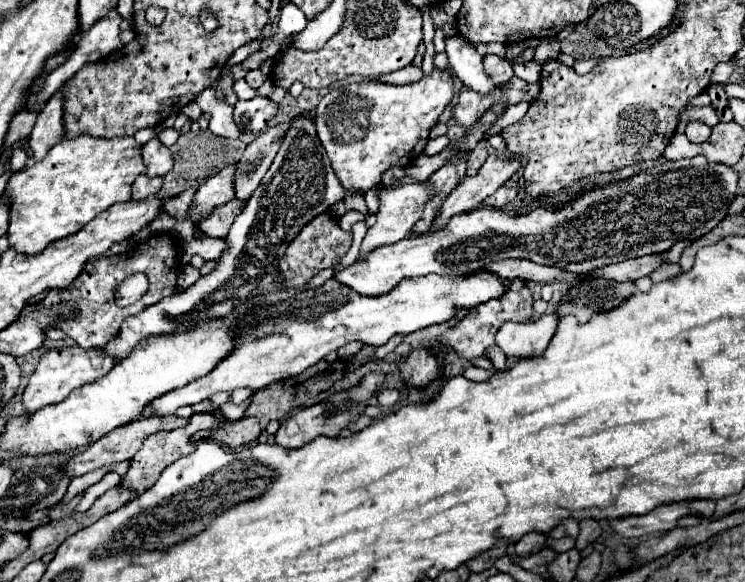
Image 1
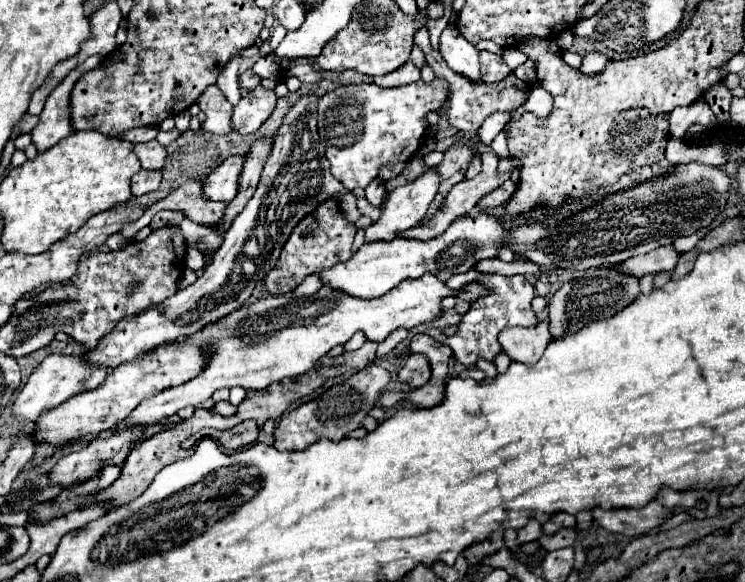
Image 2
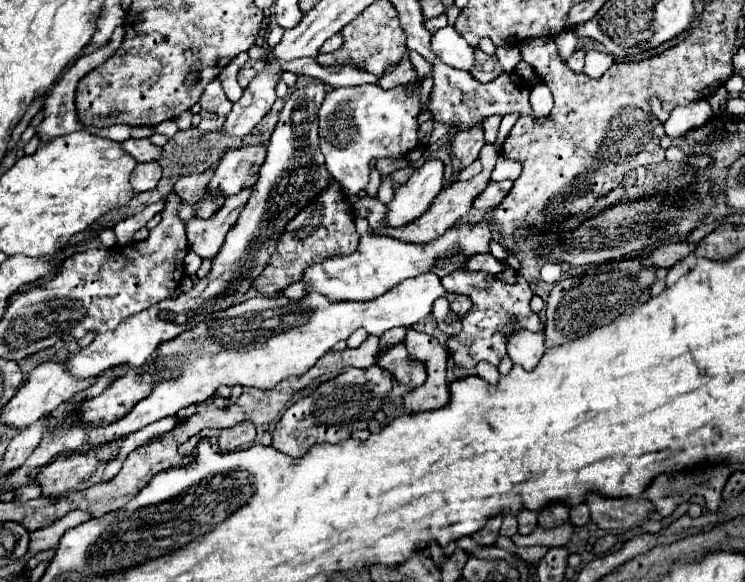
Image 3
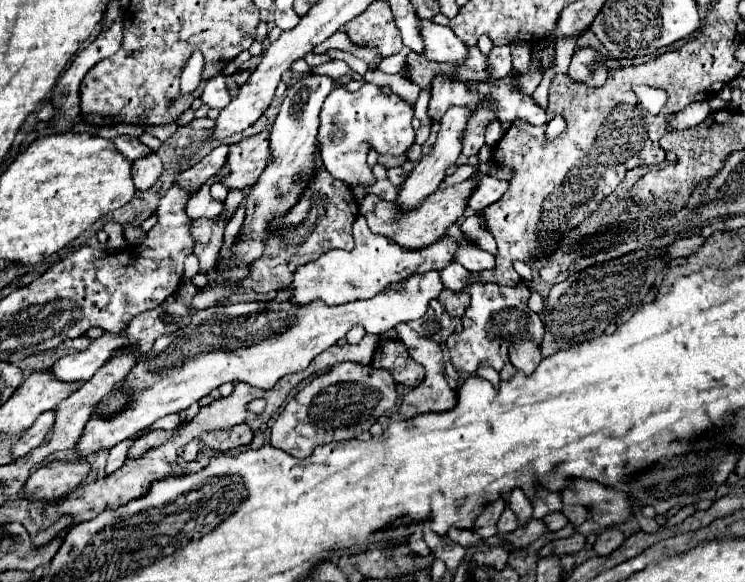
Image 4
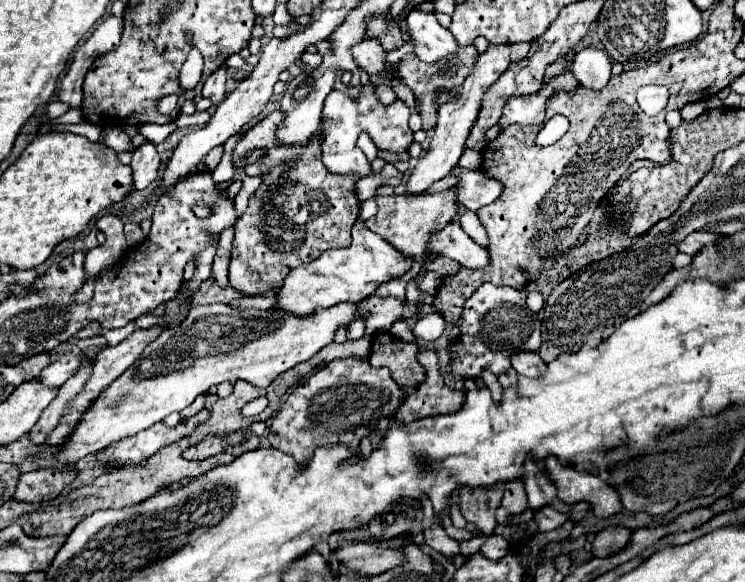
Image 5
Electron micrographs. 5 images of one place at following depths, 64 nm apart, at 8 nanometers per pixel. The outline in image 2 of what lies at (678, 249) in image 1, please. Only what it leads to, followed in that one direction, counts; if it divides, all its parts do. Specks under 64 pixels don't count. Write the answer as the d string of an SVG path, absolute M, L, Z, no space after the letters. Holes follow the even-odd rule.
M710 226L708 228L700 228L698 232L694 232L692 236L686 236L686 238L676 238L676 248L680 248L680 252L688 252L688 250L692 250L694 248L694 244L706 234L710 230Z

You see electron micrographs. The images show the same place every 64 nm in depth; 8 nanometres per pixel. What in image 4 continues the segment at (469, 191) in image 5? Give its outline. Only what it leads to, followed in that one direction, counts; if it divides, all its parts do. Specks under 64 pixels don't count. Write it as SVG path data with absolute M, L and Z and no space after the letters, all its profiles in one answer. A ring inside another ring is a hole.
M478 172L474 176L474 180L476 180L476 188L472 190L472 194L468 198L468 208L472 208L474 212L480 212L486 206L494 204L496 200L500 200L500 196L504 196L504 192L508 188L506 180L498 180L494 176L482 174L482 172Z

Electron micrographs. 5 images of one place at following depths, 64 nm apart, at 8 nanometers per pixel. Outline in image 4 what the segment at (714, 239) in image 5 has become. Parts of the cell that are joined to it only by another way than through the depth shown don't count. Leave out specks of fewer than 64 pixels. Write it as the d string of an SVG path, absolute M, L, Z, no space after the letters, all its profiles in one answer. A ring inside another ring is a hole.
M694 234L694 236L690 236L690 238L678 238L678 240L674 240L674 244L670 246L670 258L678 258L678 256L690 256L690 254L694 254L702 244L706 242L706 238L704 236L700 236L700 234Z

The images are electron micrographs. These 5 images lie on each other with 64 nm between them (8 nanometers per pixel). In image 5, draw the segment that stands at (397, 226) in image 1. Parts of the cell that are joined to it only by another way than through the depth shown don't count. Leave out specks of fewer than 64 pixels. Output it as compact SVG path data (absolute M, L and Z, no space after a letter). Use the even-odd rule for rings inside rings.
M508 44L488 46L488 50L478 56L476 64L472 66L472 72L464 80L464 84L458 88L458 94L450 102L444 102L438 108L436 132L432 136L428 152L418 160L414 172L412 172L410 180L408 180L408 194L426 192L436 180L444 178L452 170L452 166L458 164L458 160L460 160L460 156L464 152L464 144L466 144L466 138L470 134L470 128L474 126L474 122L476 122L476 118L480 114L482 98L484 98L486 90L498 80L498 76L508 68L508 64L510 64L510 46Z

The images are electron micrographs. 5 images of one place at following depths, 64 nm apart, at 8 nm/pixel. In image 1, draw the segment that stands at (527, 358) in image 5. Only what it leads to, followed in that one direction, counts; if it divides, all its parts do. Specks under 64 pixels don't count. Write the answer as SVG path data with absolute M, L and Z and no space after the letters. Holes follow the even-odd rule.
M544 314L536 322L528 324L504 324L496 334L496 344L506 356L514 358L538 358L546 350L556 332L556 316Z

